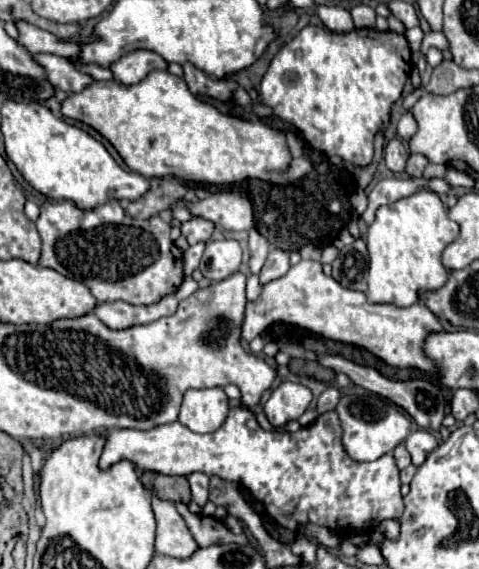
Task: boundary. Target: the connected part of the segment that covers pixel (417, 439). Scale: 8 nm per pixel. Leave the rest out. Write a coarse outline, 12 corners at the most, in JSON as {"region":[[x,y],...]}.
{"region":[[417,429],[405,439],[413,465],[419,467],[437,447],[429,431]]}

